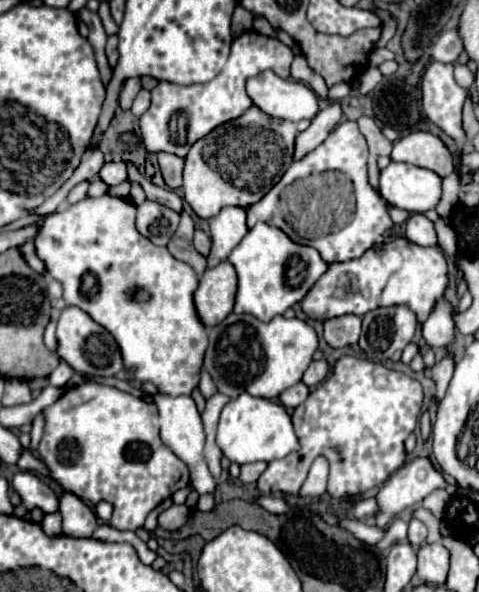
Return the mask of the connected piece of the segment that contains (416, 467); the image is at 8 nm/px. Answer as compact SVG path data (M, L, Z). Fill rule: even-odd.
M414 459L400 467L376 493L376 523L388 527L390 521L406 507L420 503L434 489L450 489L444 477L432 467L430 459Z

